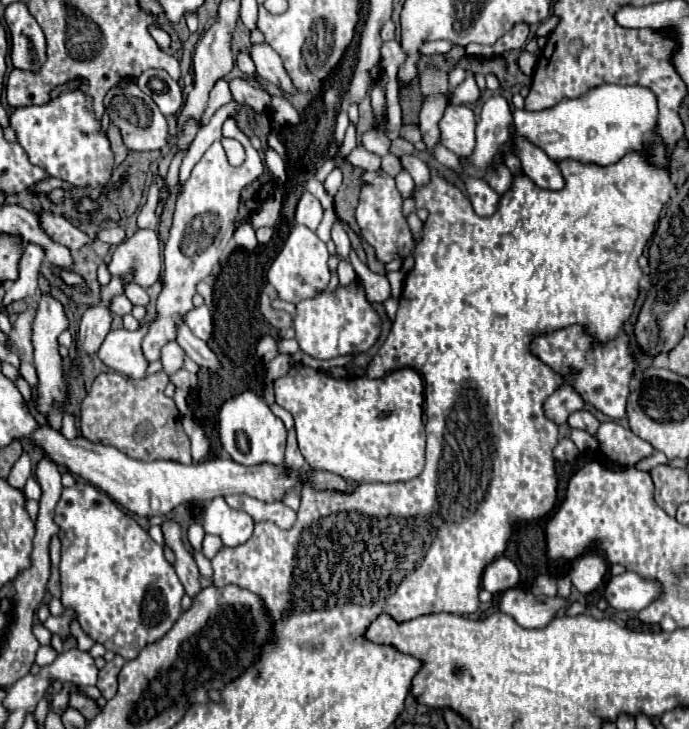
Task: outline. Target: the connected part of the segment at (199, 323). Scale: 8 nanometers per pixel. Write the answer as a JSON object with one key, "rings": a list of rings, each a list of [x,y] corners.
{"rings":[[[207,305],[191,309],[191,311],[187,313],[185,321],[187,321],[187,325],[191,327],[191,331],[193,331],[199,339],[207,341],[207,339],[211,337],[211,331],[213,331],[213,319],[211,319],[211,311],[209,311]]]}

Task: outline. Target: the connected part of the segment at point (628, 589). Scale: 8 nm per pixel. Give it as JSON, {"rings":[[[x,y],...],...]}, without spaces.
{"rings":[[[625,571],[621,575],[613,575],[607,581],[603,589],[603,599],[619,611],[641,611],[653,599],[657,599],[659,593],[661,589],[657,583]]]}

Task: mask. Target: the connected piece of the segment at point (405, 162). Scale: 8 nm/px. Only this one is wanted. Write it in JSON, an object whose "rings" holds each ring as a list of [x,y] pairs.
{"rings":[[[403,155],[403,157],[401,157],[401,165],[403,165],[403,169],[407,169],[409,175],[413,177],[413,181],[415,181],[415,191],[431,181],[431,171],[429,171],[429,167],[427,167],[419,157],[415,157],[415,155]]]}

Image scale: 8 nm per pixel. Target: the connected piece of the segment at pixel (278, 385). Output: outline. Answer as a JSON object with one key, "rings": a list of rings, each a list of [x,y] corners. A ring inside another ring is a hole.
{"rings":[[[295,363],[291,371],[273,383],[275,401],[295,419],[299,451],[311,469],[333,471],[357,483],[395,483],[413,479],[425,465],[425,427],[423,427],[423,381],[411,367],[395,369],[379,379],[355,377],[335,379],[327,371]]]}

